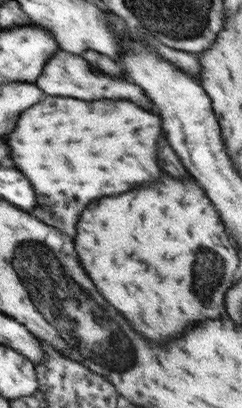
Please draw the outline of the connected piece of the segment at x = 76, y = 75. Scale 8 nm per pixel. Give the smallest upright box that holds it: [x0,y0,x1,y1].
[35,50,151,108]

